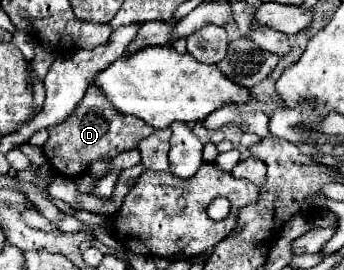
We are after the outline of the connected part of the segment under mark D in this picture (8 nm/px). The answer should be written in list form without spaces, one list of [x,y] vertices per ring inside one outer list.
[[[91,85],[85,93],[85,97],[79,101],[75,111],[59,125],[51,127],[49,139],[43,145],[43,153],[49,161],[49,165],[63,177],[79,177],[87,173],[89,163],[95,159],[111,159],[123,151],[135,149],[141,139],[149,137],[155,129],[143,119],[135,119],[135,115],[119,115],[111,103],[107,103],[107,97],[99,87]]]

